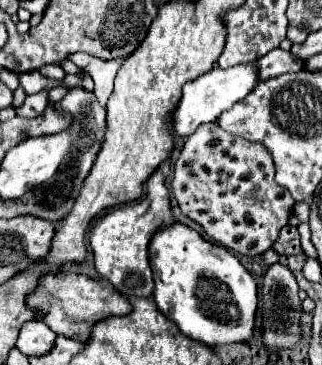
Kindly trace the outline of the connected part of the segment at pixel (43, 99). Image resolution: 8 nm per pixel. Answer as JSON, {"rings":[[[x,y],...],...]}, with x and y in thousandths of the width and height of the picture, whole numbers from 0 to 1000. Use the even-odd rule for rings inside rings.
{"rings":[[[127,247],[115,258],[96,258],[96,263],[78,263],[78,279],[53,296],[53,312],[65,323],[109,323],[134,312],[140,290],[152,285],[152,247]]]}

